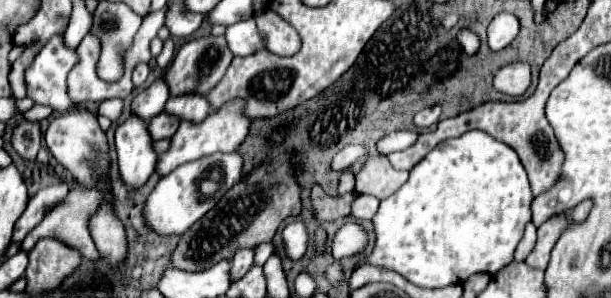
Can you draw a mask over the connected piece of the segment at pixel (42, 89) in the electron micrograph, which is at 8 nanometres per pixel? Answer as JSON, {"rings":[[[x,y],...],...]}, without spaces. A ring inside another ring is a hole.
{"rings":[[[62,37],[50,39],[26,69],[27,97],[58,112],[73,107],[67,93],[68,71],[74,67],[76,51],[66,49]]]}

